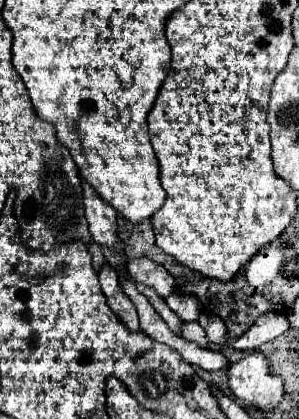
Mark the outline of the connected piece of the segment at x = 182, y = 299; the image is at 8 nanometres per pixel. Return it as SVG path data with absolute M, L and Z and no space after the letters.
M172 293L168 297L168 307L182 319L182 321L198 321L200 317L200 303L192 295Z

